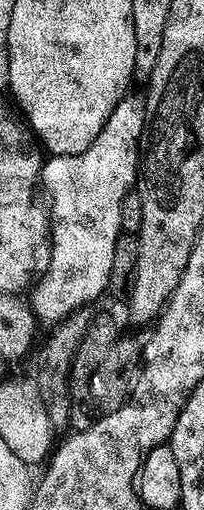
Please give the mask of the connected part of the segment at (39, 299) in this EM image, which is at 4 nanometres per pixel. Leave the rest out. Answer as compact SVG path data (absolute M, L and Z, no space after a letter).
M127 94L115 106L115 110L107 118L107 122L103 126L103 130L99 130L99 134L95 138L95 142L83 150L79 154L71 154L70 156L50 155L48 159L41 165L40 183L45 184L45 192L49 195L50 204L47 204L47 215L51 225L51 243L47 248L47 260L49 256L49 265L45 268L45 273L41 276L41 281L37 284L37 289L33 292L33 300L31 299L31 307L38 321L46 322L47 325L53 326L58 322L67 319L72 312L80 308L92 305L92 300L97 300L101 296L101 291L104 293L109 287L109 275L111 274L111 258L115 258L115 242L118 236L122 235L120 224L120 203L126 193L130 191L129 183L134 183L135 177L139 172L139 145L142 135L145 131L145 102L140 95Z

